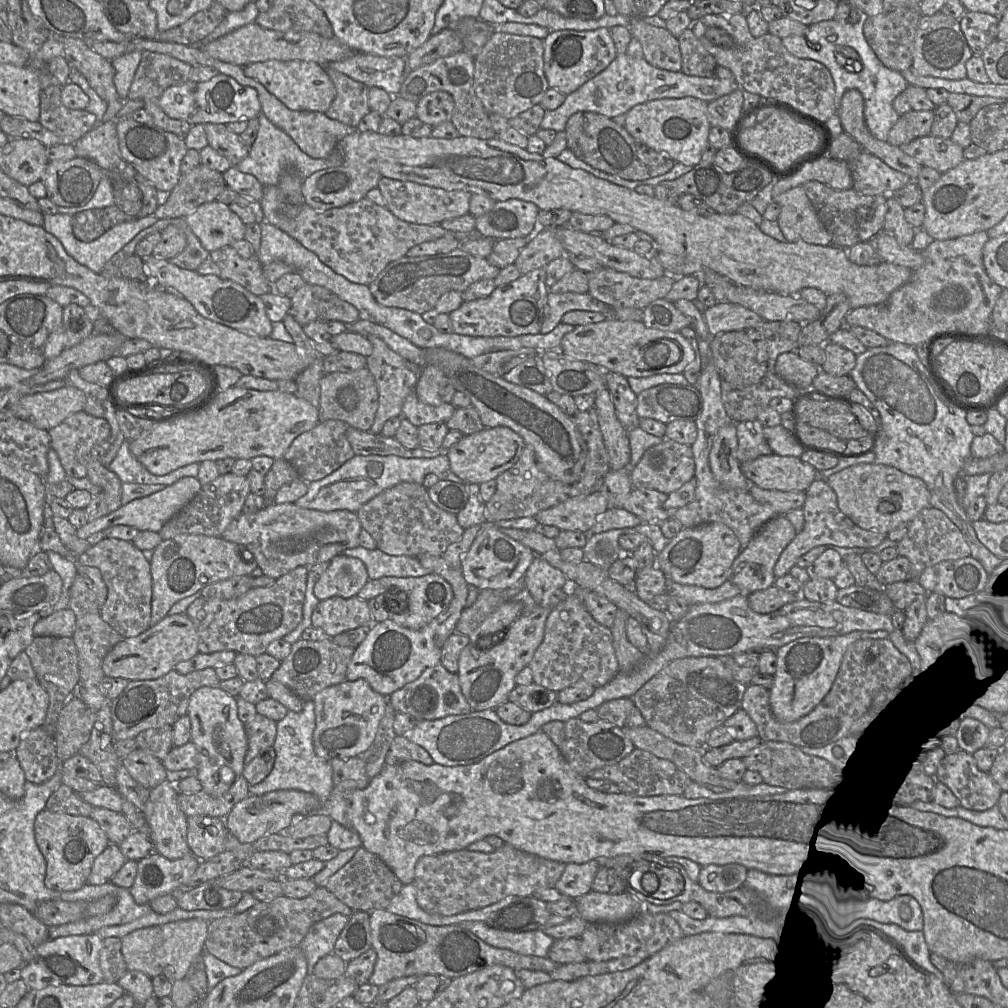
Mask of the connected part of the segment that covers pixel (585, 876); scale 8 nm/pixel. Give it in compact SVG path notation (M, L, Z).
M591 860L582 864L567 863L555 884L555 888L567 896L578 899L592 890L594 877L602 860Z

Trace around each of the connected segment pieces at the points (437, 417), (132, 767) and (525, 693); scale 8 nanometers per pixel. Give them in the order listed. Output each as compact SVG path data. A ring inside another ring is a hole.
M413 391L403 403L402 418L406 418L416 427L436 422L446 423L455 410L456 408L451 403L444 403L439 406L425 404L418 399L415 391Z
M136 748L122 760L122 764L131 777L147 789L166 780L167 770L162 761L143 749Z
M531 683L530 685L516 685L509 693L508 701L534 713L550 707L556 702L557 697L557 692Z

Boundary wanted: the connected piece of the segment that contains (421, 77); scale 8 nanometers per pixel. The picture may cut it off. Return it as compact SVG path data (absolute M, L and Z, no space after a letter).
M461 50L411 71L406 75L397 95L417 103L422 97L435 91L445 91L452 96L454 111L451 122L460 136L479 139L498 137L492 127L488 112L476 95L474 89L474 58L467 52Z

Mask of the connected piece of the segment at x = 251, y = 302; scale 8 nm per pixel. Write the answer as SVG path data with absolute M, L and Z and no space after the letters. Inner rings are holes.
M154 255L145 258L144 264L150 281L181 295L194 306L201 316L243 333L270 337L272 321L266 314L264 303L260 297L243 286L219 276L201 275L196 271L180 268L169 260Z

